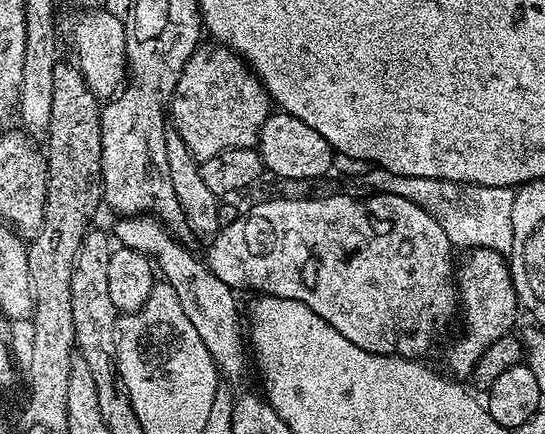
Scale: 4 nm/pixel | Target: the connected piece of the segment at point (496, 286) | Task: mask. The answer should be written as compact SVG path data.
M473 248L464 256L467 257L457 264L457 300L461 305L461 316L463 312L463 333L447 352L446 371L455 378L470 377L477 366L477 358L481 358L497 338L514 329L511 327L515 324L515 311L521 308L511 277L511 266L504 253L494 252L491 248Z

